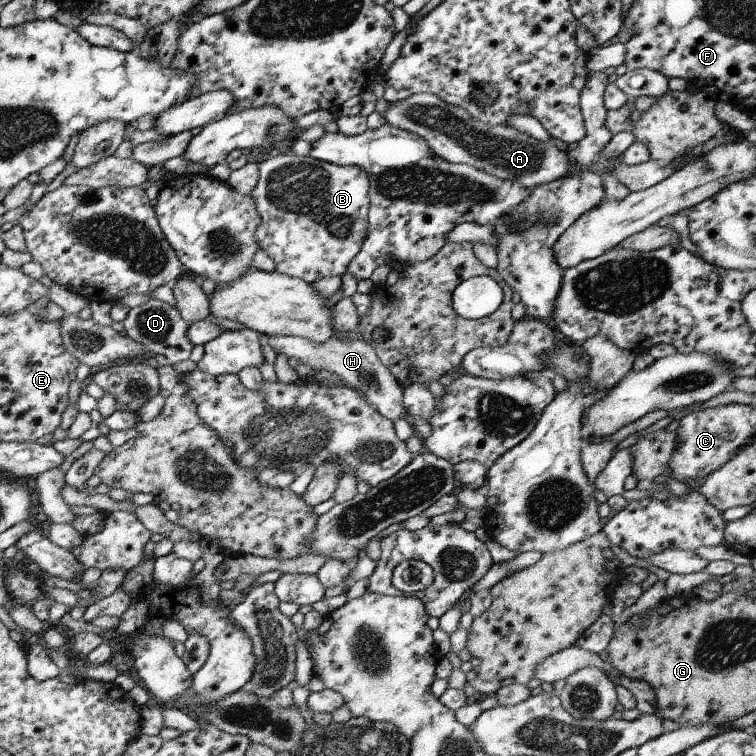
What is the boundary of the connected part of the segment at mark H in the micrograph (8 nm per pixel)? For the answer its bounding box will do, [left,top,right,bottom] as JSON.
[268,335,409,421]

